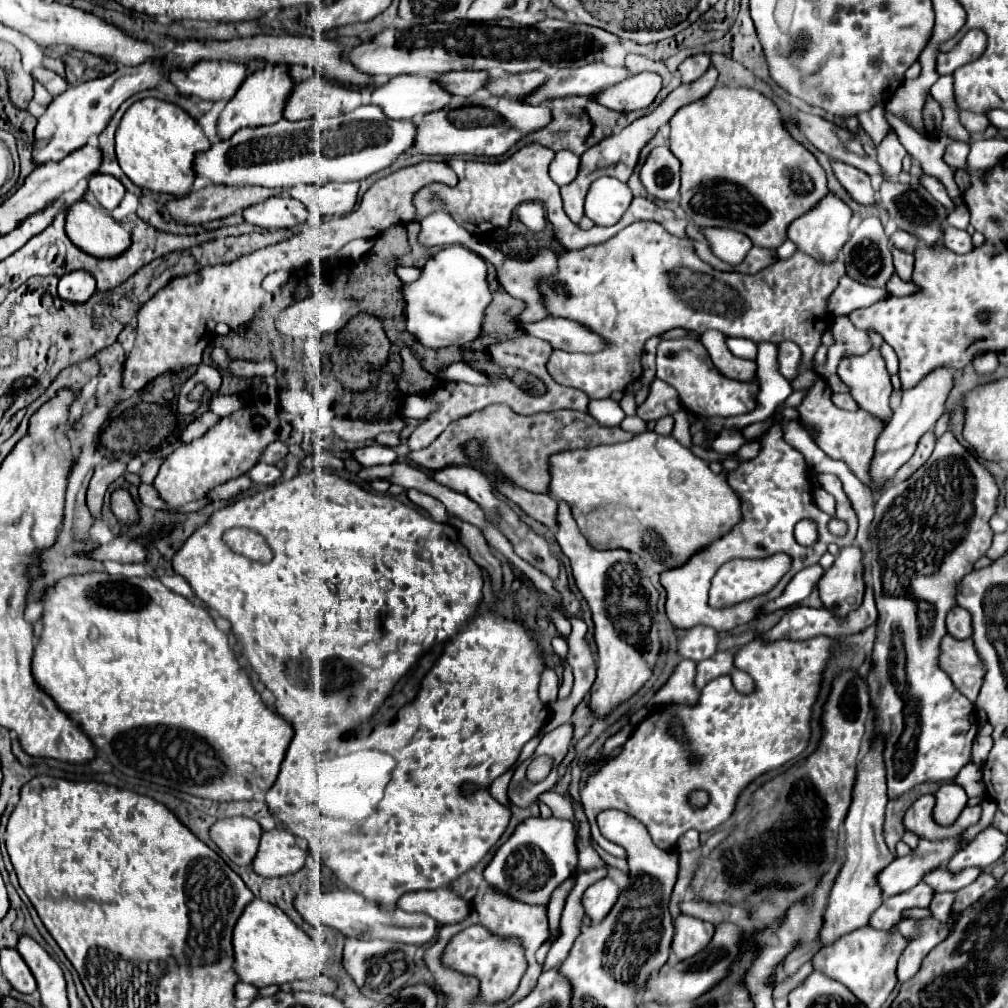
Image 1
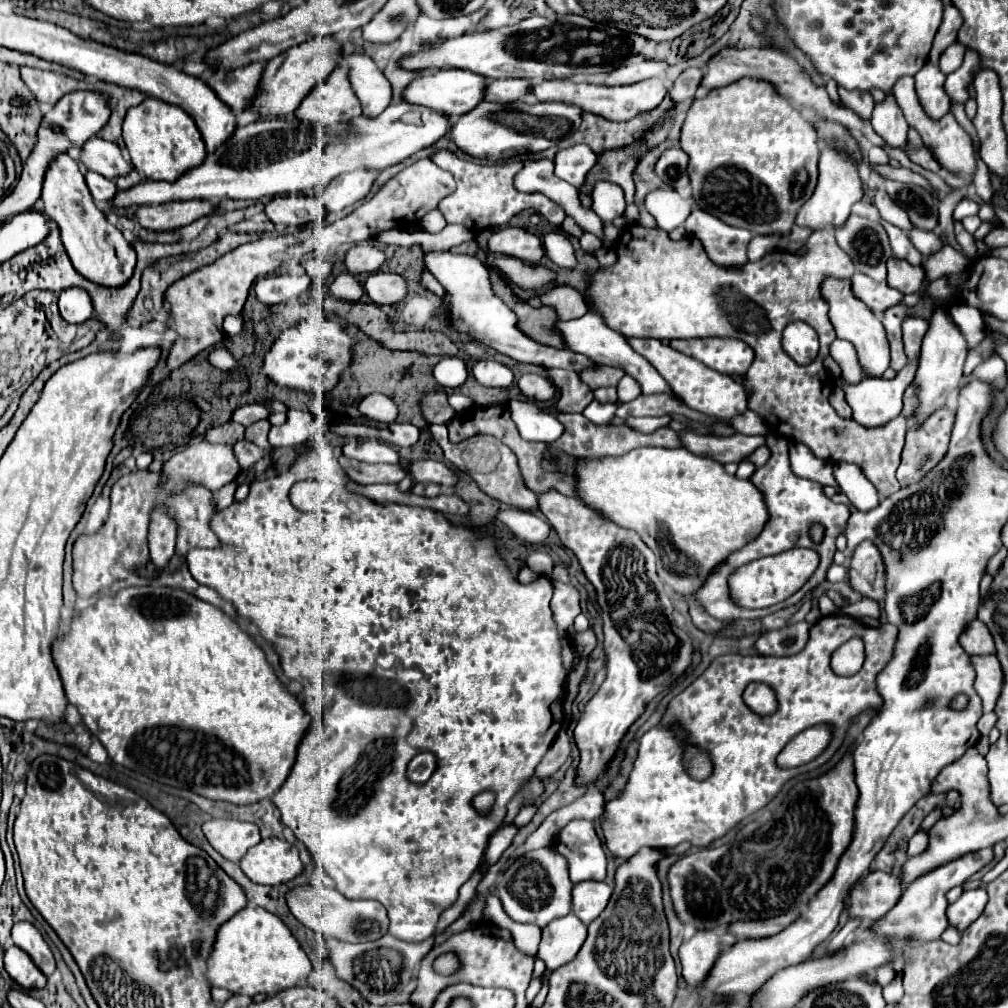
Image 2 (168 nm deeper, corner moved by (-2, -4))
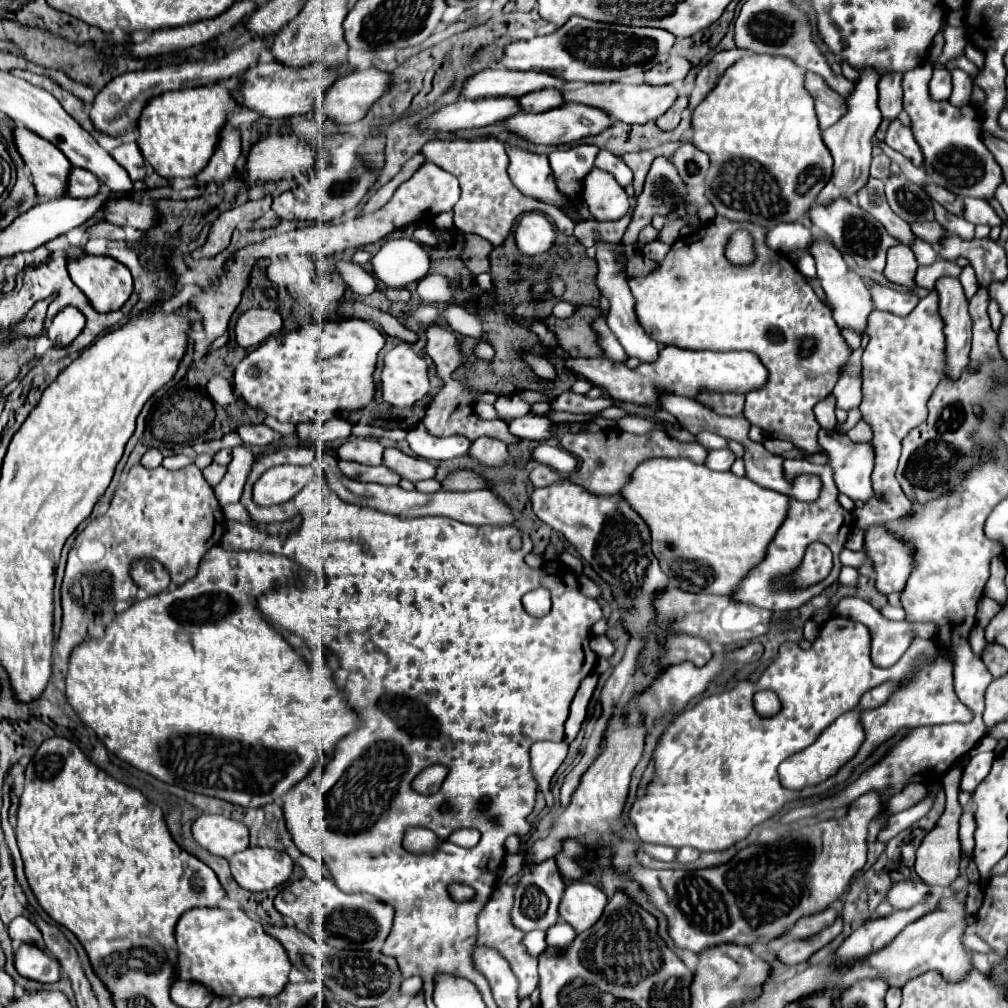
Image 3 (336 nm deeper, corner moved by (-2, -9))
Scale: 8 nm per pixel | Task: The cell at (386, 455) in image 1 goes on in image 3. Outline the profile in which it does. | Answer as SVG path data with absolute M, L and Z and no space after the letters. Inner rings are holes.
M349 439L337 449L337 457L345 461L357 461L363 465L381 465L383 447L375 439Z

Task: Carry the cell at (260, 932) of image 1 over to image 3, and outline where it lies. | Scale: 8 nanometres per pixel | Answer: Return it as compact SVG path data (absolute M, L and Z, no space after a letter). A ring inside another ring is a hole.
M195 907L189 909L187 915L181 915L181 921L177 921L175 927L175 941L177 941L177 977L185 977L185 981L195 981L205 985L213 995L217 997L273 997L283 991L285 983L289 981L291 963L287 959L287 953L283 945L269 937L263 929L263 925L251 917L247 917L241 909L205 909Z

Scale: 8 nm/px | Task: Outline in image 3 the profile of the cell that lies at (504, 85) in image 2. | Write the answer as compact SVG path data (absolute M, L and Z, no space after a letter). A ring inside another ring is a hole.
M541 89L519 97L519 103L527 113L545 113L545 111L551 111L553 107L565 105L565 99L557 89Z

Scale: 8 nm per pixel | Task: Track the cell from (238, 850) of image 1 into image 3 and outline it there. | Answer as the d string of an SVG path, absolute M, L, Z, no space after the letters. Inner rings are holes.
M203 813L191 825L193 839L213 855L229 859L249 847L249 829L235 819Z

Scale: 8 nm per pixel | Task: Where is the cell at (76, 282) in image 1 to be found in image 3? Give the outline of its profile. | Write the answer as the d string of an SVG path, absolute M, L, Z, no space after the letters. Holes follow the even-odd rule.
M65 307L55 315L47 329L47 337L51 339L53 347L67 347L73 343L73 339L81 333L85 327L85 317L81 311L75 311L75 307Z

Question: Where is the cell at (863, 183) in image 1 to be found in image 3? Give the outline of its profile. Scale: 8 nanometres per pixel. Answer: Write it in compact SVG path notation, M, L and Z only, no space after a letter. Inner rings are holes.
M929 221L929 223L913 223L911 225L913 235L921 237L923 241L931 243L931 245L939 245L941 239L945 237L945 229L937 223L937 221Z

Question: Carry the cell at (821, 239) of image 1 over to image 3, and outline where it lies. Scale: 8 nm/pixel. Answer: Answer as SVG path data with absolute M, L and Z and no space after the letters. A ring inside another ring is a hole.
M861 67L857 69L859 79L853 85L853 91L847 95L845 105L847 105L847 113L823 133L825 145L829 147L831 155L833 155L833 177L831 181L825 185L825 189L819 193L817 203L829 203L831 199L837 197L851 197L853 193L857 193L867 177L869 177L869 163L871 163L871 137L875 135L883 115L877 107L877 81L879 75L873 71L873 67Z

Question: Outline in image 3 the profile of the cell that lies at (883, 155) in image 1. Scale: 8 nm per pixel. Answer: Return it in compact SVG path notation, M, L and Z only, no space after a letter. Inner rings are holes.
M885 73L879 79L879 109L887 119L895 119L903 109L903 89L901 89L901 73Z

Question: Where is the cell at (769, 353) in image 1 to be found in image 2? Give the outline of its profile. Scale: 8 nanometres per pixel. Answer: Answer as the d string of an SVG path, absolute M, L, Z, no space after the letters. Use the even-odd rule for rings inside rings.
M669 416L662 417L632 417L625 420L625 424L635 428L643 433L652 433L658 428L669 425L671 418Z

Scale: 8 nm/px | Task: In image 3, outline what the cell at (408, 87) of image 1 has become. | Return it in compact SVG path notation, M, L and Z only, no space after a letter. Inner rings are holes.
M497 67L497 71L481 71L475 77L467 79L463 85L463 97L465 99L479 99L489 95L513 95L521 97L531 91L539 91L543 87L563 89L567 81L557 79L549 73L537 73L537 71L507 71L503 67Z

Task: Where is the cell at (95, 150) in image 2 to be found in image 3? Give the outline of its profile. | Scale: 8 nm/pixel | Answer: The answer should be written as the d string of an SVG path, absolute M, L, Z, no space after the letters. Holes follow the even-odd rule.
M123 143L117 149L113 149L111 155L113 155L113 159L117 159L117 163L121 167L127 169L127 173L133 181L141 181L145 177L145 171L147 171L145 159L143 159L137 143Z

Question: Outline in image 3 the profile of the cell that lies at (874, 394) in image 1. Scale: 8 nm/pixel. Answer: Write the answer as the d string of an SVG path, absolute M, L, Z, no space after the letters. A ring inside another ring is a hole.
M815 239L807 251L813 255L815 263L817 263L817 277L829 297L829 303L833 307L833 317L837 321L837 325L841 329L855 329L857 333L863 333L867 327L867 317L873 311L873 301L871 301L871 293L867 287L867 281L853 269L847 267L841 251L837 251L837 247L831 243L831 239Z

